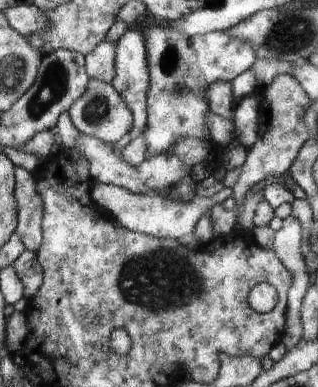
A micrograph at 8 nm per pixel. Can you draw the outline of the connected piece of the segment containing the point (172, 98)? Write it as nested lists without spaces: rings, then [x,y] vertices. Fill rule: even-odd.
[[[145,16],[141,24],[137,24],[141,32],[146,35],[146,43],[148,44],[149,52],[149,72],[150,83],[152,89],[148,95],[148,114],[146,122],[146,145],[148,149],[144,159],[150,159],[158,153],[166,153],[171,151],[172,145],[176,139],[182,137],[192,137],[198,141],[213,141],[208,135],[208,123],[206,117],[211,113],[208,109],[208,85],[214,81],[232,81],[241,73],[254,65],[257,60],[256,51],[252,49],[252,45],[248,41],[230,37],[230,31],[212,31],[202,35],[184,35],[180,31],[172,31],[168,29],[162,21],[159,21],[154,16]]]

